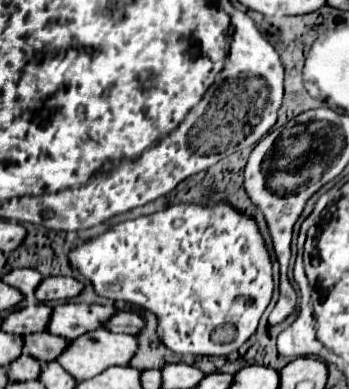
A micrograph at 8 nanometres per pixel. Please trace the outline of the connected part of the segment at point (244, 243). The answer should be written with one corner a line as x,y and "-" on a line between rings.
219,201
215,205
203,205
203,203
177,203
177,205
169,205
157,213
151,215
143,215
137,219
129,219
125,223
121,223
119,227
113,225
109,227
105,233
89,237
85,241
81,241
79,245
75,245
73,249
69,249
65,253
69,265
73,271
79,271
83,277
87,277
95,289
95,293
99,297
111,299
111,301
125,301
125,303
133,303
141,309
151,311
157,317
157,339
173,353
181,353
181,355
209,355
209,357
217,357
217,355
229,355
231,351
237,351
257,329
259,317
263,315
265,307
271,301
271,293
273,293
273,279
271,279
271,255
269,249
259,233
257,221
253,215
249,215
247,211
239,211
235,209
229,201

